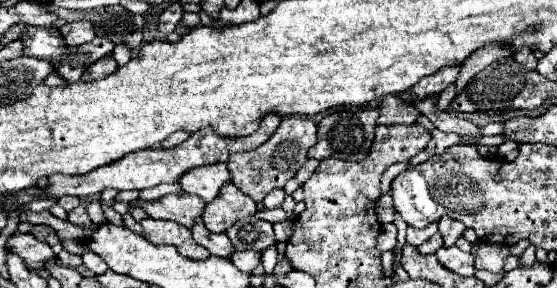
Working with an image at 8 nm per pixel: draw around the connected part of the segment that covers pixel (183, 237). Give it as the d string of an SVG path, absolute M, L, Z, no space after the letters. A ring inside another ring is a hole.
M131 208L129 212L143 226L143 234L151 244L173 244L177 246L179 254L191 260L209 258L209 252L195 244L191 232L181 224L175 224L173 220L153 220L141 208Z

